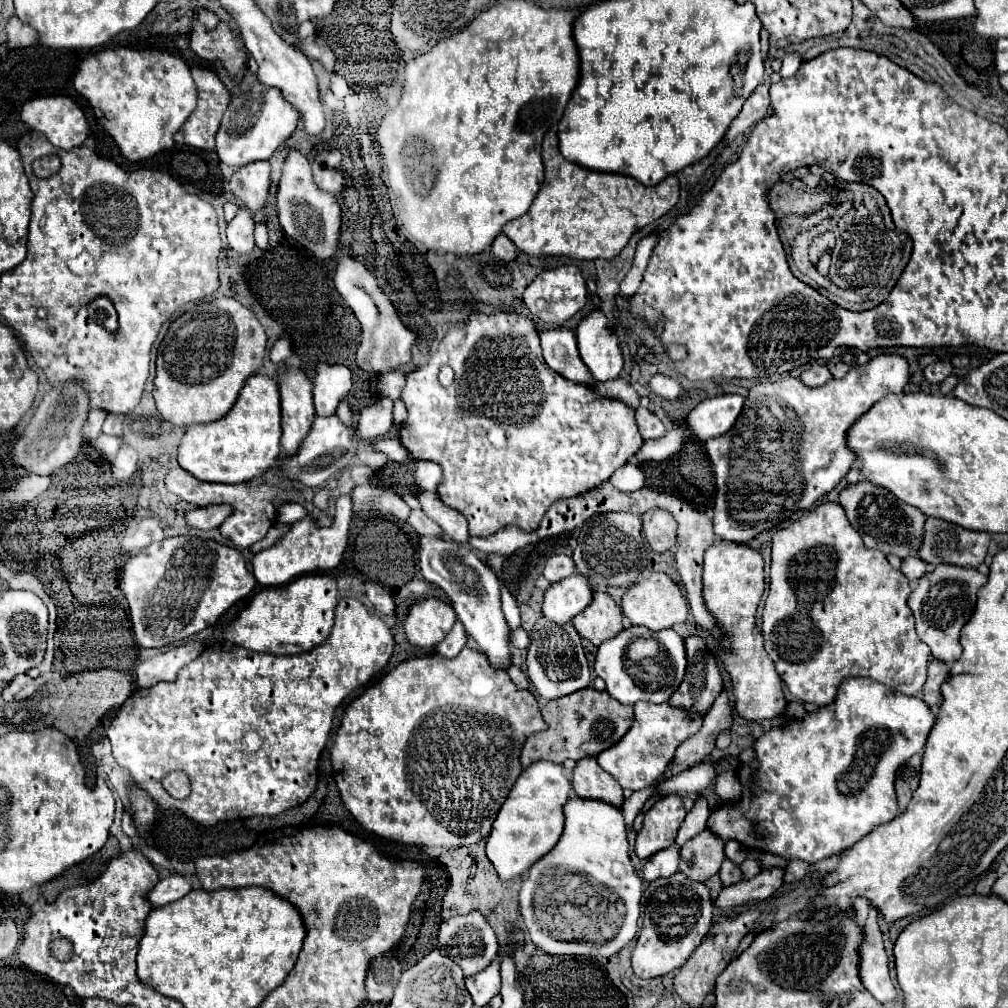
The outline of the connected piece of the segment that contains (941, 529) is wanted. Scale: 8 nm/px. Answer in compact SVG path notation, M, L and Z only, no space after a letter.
M925 518L925 536L923 536L923 544L921 550L917 550L917 556L931 564L955 564L955 566L963 566L963 568L977 568L987 554L987 546L989 546L991 534L987 532L973 532L967 528L961 528L957 524L951 524L947 520L941 518Z

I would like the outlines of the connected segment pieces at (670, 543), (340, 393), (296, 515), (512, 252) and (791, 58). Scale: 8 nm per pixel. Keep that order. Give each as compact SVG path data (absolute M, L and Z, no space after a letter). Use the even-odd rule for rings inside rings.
M655 508L655 510L649 510L643 514L641 532L643 532L643 536L645 536L645 540L653 552L673 550L677 544L677 532L675 530L677 530L677 522L669 512Z
M319 364L313 384L315 384L313 390L315 414L329 416L337 412L337 404L351 390L351 372L343 364L335 364L335 366Z
M283 504L279 508L279 514L277 514L277 520L283 522L283 524L293 524L297 520L301 520L305 516L305 508L299 506L299 504Z
M503 232L491 244L491 252L493 252L493 256L497 256L497 258L501 258L505 262L509 262L509 260L513 260L517 256L517 248L513 246L513 242L509 242L509 238ZM501 252L507 252L507 254L501 254Z
M787 54L783 58L783 66L781 66L781 72L779 72L781 78L793 76L799 70L799 66L801 66L801 56L799 54Z

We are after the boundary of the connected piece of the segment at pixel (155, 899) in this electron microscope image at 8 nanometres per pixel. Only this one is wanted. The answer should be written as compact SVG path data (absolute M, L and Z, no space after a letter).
M171 874L167 878L163 878L151 892L149 892L149 900L153 906L165 906L171 904L179 898L183 898L187 892L191 892L191 882L185 880L181 874Z

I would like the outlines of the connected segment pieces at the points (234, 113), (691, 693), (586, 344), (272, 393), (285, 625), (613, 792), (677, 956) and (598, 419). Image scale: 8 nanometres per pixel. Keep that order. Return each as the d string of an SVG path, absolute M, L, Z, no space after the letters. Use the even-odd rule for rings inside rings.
M255 82L247 94L233 98L223 114L223 124L217 132L217 154L221 162L233 168L241 168L255 160L269 160L279 146L291 140L297 124L299 114L281 98L281 90Z
M697 636L685 638L687 646L687 672L685 680L669 700L669 706L687 710L689 716L705 716L723 684L715 658L707 650L705 642Z
M599 298L593 300L593 310L583 316L575 334L583 362L597 382L607 382L619 376L623 368L623 350L619 338L609 326L607 316L599 310Z
M251 376L233 408L217 422L187 426L179 444L179 466L203 482L241 484L269 470L281 454L279 388L269 376Z
M307 574L285 586L259 592L227 626L225 638L237 646L265 654L301 654L327 640L337 606L337 582L331 576Z
M595 758L579 760L577 768L573 770L571 784L579 798L601 800L617 808L623 806L625 798L621 786L617 786L615 778L611 778L609 774L605 774L605 770L601 770L601 766L597 766Z
M681 872L659 878L645 890L643 928L631 952L631 966L639 978L665 976L685 964L685 958L701 944L713 924L713 902L709 888L701 882L689 882Z
M497 312L497 314L473 314L469 318L467 324L455 326L451 328L445 338L441 340L437 352L431 356L431 360L413 370L411 374L407 374L407 384L403 386L401 392L403 402L407 404L409 416L403 422L403 426L399 428L399 440L401 444L409 450L411 458L415 460L431 460L437 462L443 468L443 480L437 488L437 496L445 506L451 506L453 510L461 512L467 518L469 524L469 534L471 536L491 536L495 532L499 532L505 526L519 526L527 532L537 530L541 518L545 516L545 512L549 510L549 506L559 500L559 498L571 498L577 494L583 494L591 488L595 488L597 484L609 480L609 476L621 468L641 446L643 446L643 438L637 430L635 424L635 410L629 408L627 404L623 404L621 400L613 400L613 398L603 398L599 396L595 390L591 390L589 386L583 384L575 384L575 382L567 382L565 378L561 378L555 370L549 370L543 354L541 354L541 346L539 346L539 332L535 328L535 320L531 320L529 316L517 314L517 312ZM441 366L451 366L455 370L455 380L451 386L441 386L437 380L437 372Z

